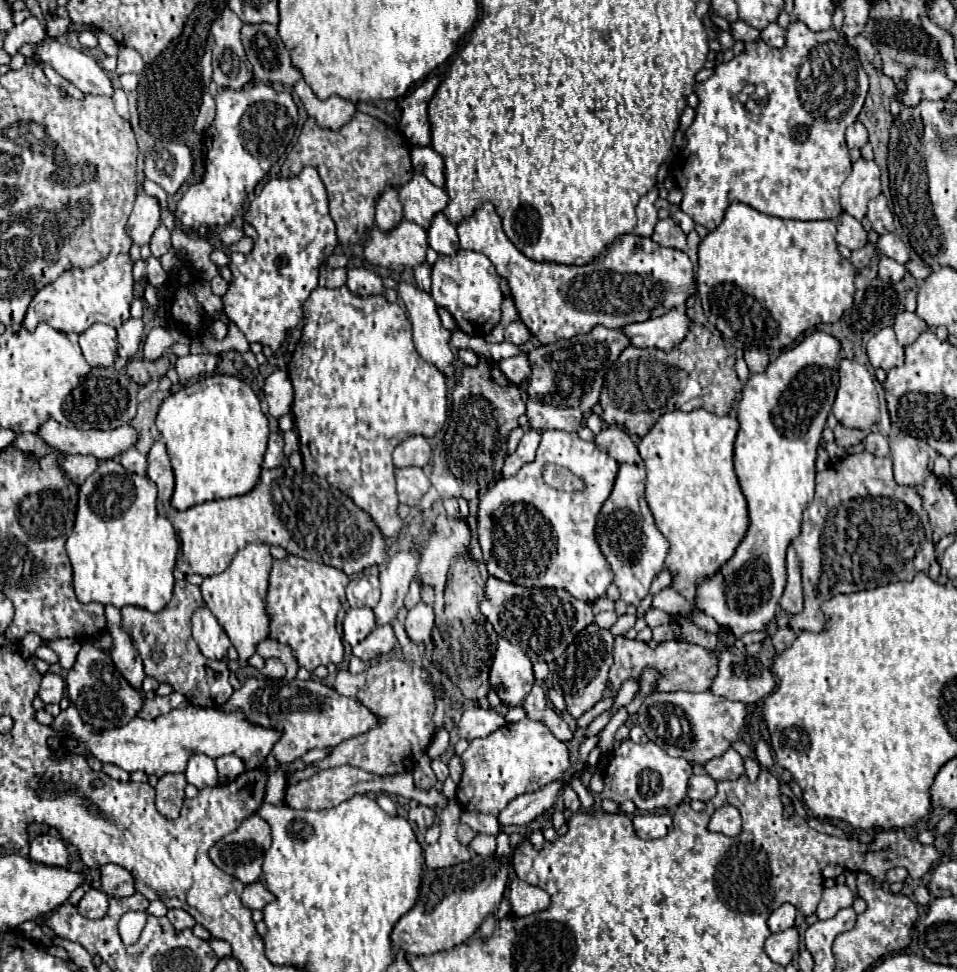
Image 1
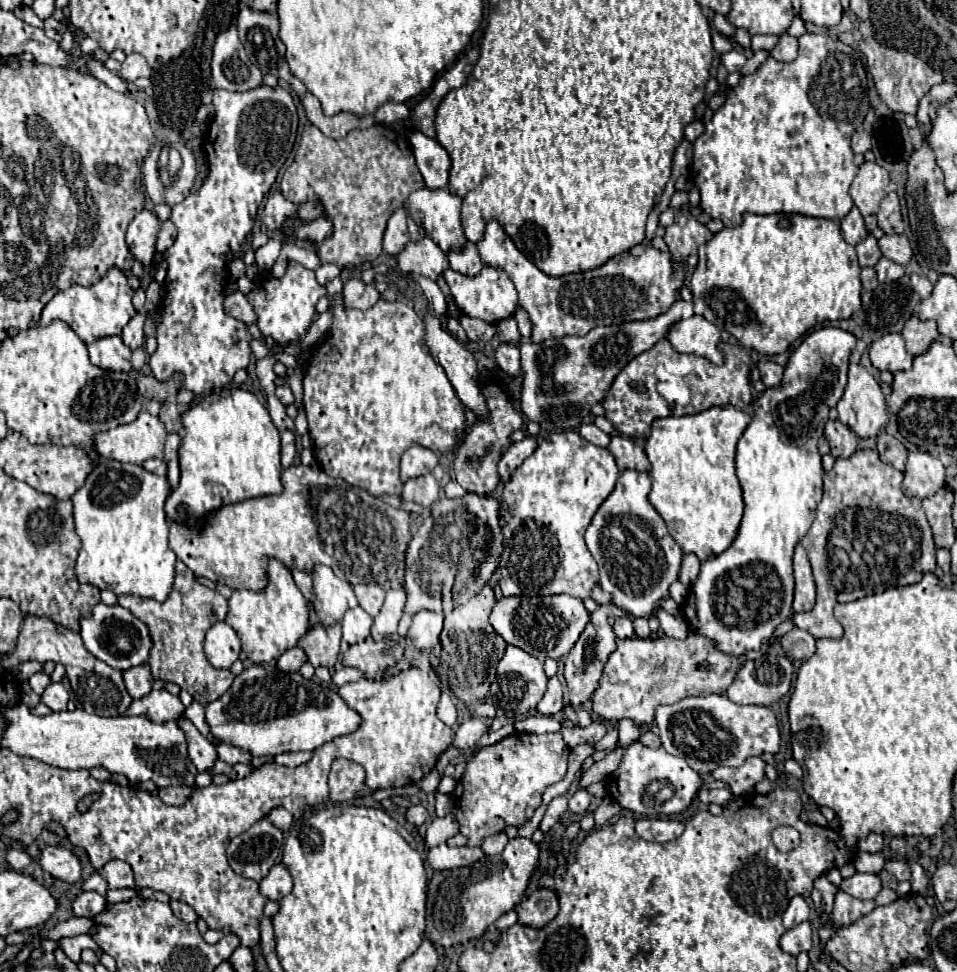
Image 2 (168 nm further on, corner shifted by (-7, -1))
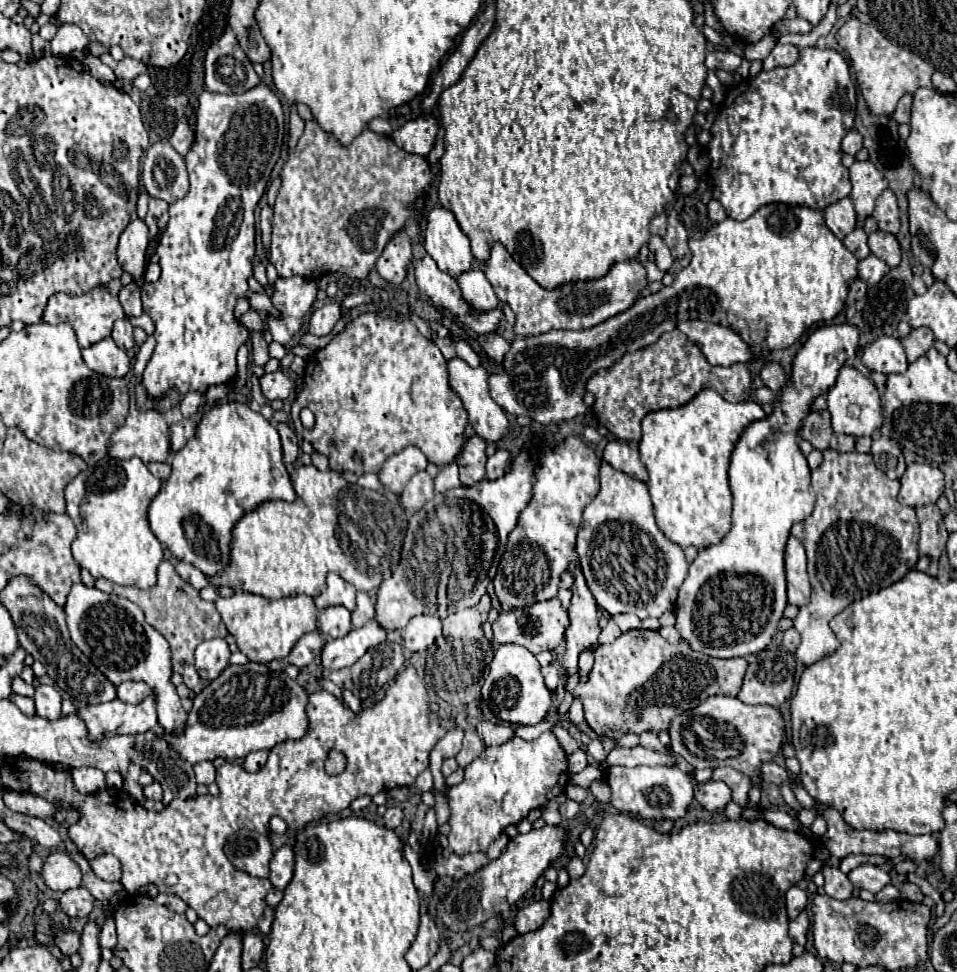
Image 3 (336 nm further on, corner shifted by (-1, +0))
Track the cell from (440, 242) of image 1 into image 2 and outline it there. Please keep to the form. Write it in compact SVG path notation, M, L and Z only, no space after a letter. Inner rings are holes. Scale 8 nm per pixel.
M467 240L467 246L463 246L463 250L447 250L447 260L449 266L461 274L467 276L475 276L481 270L481 260L479 260L479 252L477 246L473 242Z

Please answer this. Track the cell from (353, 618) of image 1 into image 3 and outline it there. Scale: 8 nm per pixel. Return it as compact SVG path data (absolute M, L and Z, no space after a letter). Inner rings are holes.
M337 605L319 611L319 631L327 637L345 637L351 631L351 613Z

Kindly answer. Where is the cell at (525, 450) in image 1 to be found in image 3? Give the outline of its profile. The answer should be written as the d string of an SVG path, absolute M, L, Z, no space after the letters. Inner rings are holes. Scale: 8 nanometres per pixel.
M497 449L497 453L487 459L487 479L503 477L509 459L511 459L511 455L507 449Z

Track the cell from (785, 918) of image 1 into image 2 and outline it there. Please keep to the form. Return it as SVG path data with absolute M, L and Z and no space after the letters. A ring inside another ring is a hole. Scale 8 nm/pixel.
M795 896L795 898L791 900L791 904L789 904L789 908L787 908L785 914L783 914L783 926L785 926L785 928L793 928L793 926L805 922L807 916L809 916L809 906L807 906L807 902L803 900L803 896Z

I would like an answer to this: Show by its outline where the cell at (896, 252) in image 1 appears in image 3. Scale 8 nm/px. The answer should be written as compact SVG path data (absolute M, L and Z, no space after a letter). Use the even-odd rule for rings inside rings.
M883 231L871 233L869 235L869 249L875 257L883 259L889 267L897 267L901 261L899 243L897 243L895 235L891 235L891 233L883 233Z

